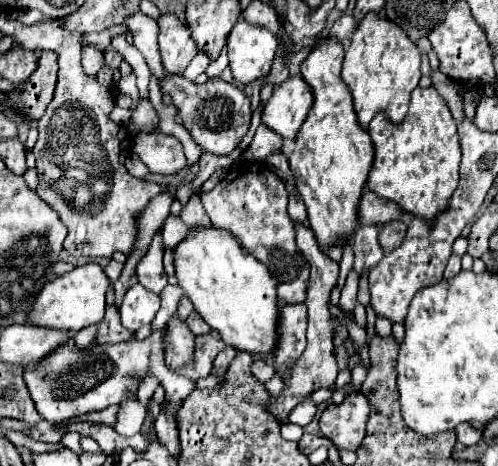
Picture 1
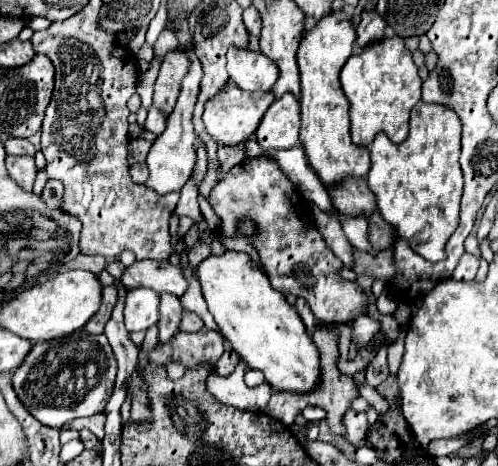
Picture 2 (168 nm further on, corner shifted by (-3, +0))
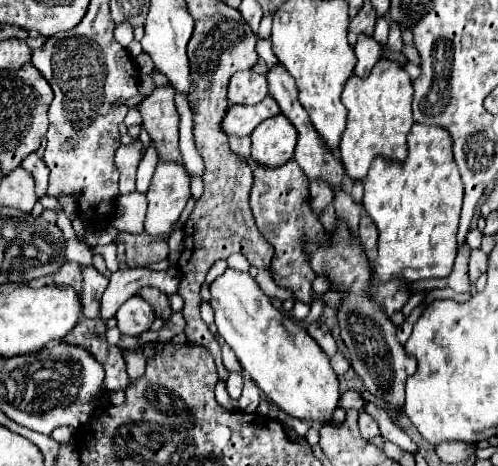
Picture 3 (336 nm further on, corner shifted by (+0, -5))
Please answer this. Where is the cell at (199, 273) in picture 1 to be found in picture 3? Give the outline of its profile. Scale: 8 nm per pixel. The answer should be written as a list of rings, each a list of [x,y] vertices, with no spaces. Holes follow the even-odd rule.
[[[227,269],[211,285],[211,307],[221,337],[271,403],[295,419],[319,421],[321,425],[335,423],[333,411],[339,407],[341,391],[327,355],[301,325],[271,305],[249,273]]]

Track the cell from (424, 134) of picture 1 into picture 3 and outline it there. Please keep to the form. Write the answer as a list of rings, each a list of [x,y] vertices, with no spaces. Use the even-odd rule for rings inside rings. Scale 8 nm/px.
[[[415,123],[409,131],[409,155],[405,163],[385,163],[377,157],[369,169],[363,207],[379,229],[373,271],[379,281],[437,279],[447,277],[457,255],[457,227],[463,201],[463,183],[453,153],[451,135],[441,127]]]

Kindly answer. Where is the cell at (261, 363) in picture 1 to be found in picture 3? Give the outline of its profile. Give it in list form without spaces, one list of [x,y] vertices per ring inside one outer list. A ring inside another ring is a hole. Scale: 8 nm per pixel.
[[[247,373],[243,377],[243,381],[245,381],[245,385],[243,385],[243,395],[239,397],[239,409],[247,411],[247,413],[253,413],[257,409],[259,401],[261,401],[261,391]]]

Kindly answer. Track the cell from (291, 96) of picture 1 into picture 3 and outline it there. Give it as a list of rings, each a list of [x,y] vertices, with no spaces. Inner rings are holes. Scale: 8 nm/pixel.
[[[285,115],[265,119],[251,133],[251,159],[261,167],[281,167],[295,151],[297,131]]]

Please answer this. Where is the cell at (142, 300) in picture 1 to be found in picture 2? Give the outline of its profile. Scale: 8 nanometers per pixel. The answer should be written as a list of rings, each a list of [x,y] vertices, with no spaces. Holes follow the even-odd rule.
[[[148,288],[130,290],[126,296],[124,308],[124,324],[128,332],[134,330],[148,330],[158,322],[158,306],[160,296]]]

